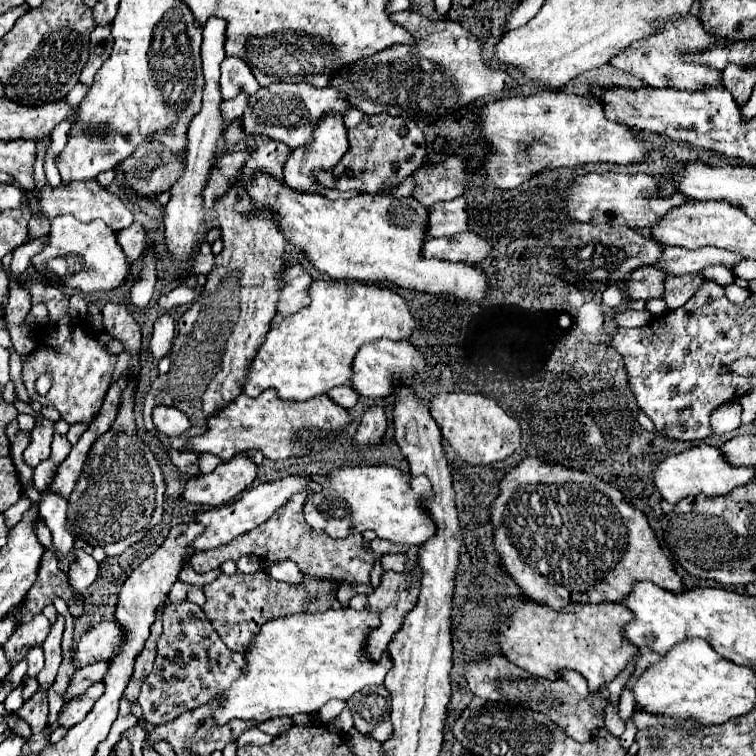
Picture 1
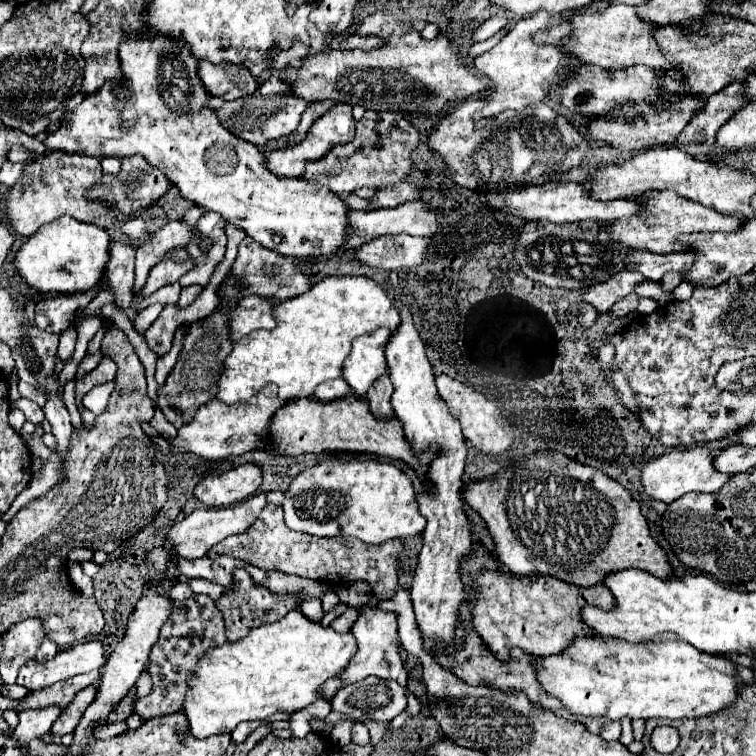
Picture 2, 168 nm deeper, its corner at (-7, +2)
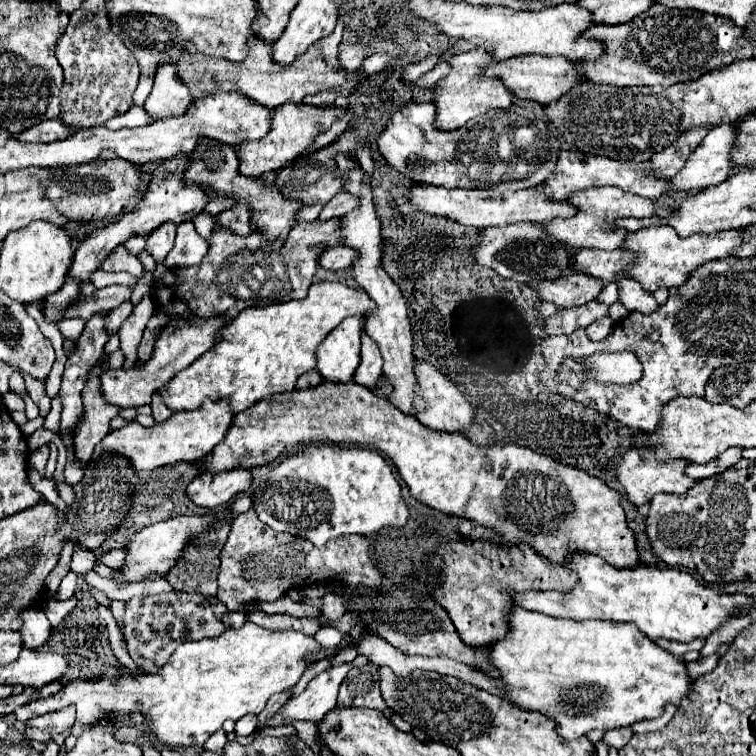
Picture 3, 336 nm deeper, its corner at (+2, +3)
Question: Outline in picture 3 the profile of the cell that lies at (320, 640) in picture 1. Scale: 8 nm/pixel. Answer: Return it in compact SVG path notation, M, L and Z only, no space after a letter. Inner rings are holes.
M247 621L239 629L225 629L219 637L205 637L201 641L187 641L181 647L175 649L175 653L169 657L167 665L157 673L145 673L143 669L137 669L137 673L131 673L127 667L113 665L113 671L103 671L101 675L93 679L77 677L63 685L63 689L47 699L37 699L31 703L25 703L15 709L17 721L25 723L33 717L39 717L43 713L49 713L49 709L63 709L67 705L81 707L81 725L93 727L95 723L103 719L123 719L123 723L129 721L131 713L141 713L145 717L145 731L153 737L153 745L157 749L179 749L179 747L193 747L203 745L217 729L221 729L223 721L233 719L239 721L247 713L261 713L273 693L289 691L297 685L303 671L309 667L305 661L307 653L315 653L319 649L319 643L297 631L269 631L263 629L251 621Z

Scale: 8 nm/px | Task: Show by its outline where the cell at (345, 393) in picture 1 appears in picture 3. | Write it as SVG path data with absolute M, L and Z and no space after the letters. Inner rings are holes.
M313 369L313 371L309 371L309 373L303 373L299 379L297 379L297 389L307 389L307 387L315 387L315 385L319 385L323 379L321 379L321 375Z

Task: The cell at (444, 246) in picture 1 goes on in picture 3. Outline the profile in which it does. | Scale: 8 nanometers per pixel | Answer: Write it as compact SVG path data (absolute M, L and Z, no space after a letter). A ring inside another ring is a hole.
M337 245L337 247L329 247L327 251L321 253L319 257L319 265L325 267L325 269L333 269L333 271L339 271L339 269L349 269L351 263L355 261L357 253L345 245Z

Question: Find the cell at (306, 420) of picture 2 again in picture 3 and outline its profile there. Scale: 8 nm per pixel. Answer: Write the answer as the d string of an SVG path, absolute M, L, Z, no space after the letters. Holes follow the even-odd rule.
M323 381L321 385L313 387L313 389L305 389L305 391L293 391L293 393L277 393L277 397L267 397L265 401L259 401L257 405L253 405L251 409L247 411L241 411L239 415L233 417L233 425L229 427L229 433L225 435L225 441L221 441L221 445L217 445L217 449L213 449L213 453L209 453L209 457L205 457L205 461L199 461L199 469L203 472L219 473L221 471L228 471L231 469L251 469L251 467L261 467L261 465L267 465L271 461L275 461L287 447L291 445L299 445L299 443L321 443L321 441L331 441L331 443L341 443L341 445L361 445L361 447L371 447L375 451L381 451L385 453L393 465L397 467L401 479L407 483L411 495L437 509L437 511L443 511L447 515L457 515L457 517L467 517L467 519L473 519L477 521L479 525L485 525L485 527L493 527L499 537L501 537L501 543L505 545L513 545L515 543L529 543L539 555L547 557L549 561L553 563L561 563L565 565L567 561L567 551L581 551L581 553L593 553L593 555L599 555L603 557L609 565L613 567L633 567L633 565L639 565L639 553L637 553L637 547L635 547L635 535L633 531L627 527L627 521L625 521L625 513L623 513L623 507L621 507L621 493L607 487L605 481L599 481L597 477L591 477L589 473L577 469L577 467L569 467L569 465L561 465L559 461L547 457L547 455L539 455L535 451L531 451L529 447L523 447L523 445L515 445L515 443L497 443L497 445L475 445L473 441L469 441L463 433L437 433L433 429L427 429L425 425L421 425L413 415L405 415L401 413L397 407L389 405L389 401L385 397L377 397L375 391L363 387L363 385L357 385L357 383L331 383L331 381Z

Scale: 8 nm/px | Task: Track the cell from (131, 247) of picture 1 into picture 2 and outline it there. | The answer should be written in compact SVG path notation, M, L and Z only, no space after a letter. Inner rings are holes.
M112 242L110 246L110 262L106 270L106 278L114 290L116 304L128 308L132 302L132 286L134 286L134 254L136 250L124 242Z

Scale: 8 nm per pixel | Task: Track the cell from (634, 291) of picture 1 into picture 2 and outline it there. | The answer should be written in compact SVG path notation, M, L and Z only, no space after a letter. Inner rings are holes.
M622 270L622 272L614 274L612 278L608 278L606 282L586 288L584 294L582 294L582 298L588 304L592 304L596 310L606 312L606 310L612 308L614 302L626 298L630 292L634 294L636 286L640 282L644 282L644 280L646 278L642 278L642 274L634 274L632 270Z

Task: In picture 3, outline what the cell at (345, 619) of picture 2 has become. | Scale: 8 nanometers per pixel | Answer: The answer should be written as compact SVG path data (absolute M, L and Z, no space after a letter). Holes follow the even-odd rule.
M348 645L345 649L341 649L334 657L333 663L331 665L337 666L344 663L353 661L358 655L358 649L355 645Z

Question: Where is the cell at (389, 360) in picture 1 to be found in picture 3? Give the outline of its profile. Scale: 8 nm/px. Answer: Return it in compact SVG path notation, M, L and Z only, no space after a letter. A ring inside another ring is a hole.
M349 317L341 321L341 325L337 325L337 329L333 329L317 347L315 369L325 381L347 383L353 379L355 369L359 365L361 329L363 319Z

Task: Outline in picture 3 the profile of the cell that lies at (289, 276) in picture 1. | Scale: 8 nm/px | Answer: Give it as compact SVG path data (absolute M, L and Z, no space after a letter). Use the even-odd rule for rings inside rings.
M213 317L213 319L199 319L199 321L171 321L159 335L151 359L139 367L135 365L133 369L115 369L115 371L103 371L99 375L101 381L101 393L105 401L111 405L117 405L121 409L125 407L141 407L141 405L151 405L151 393L163 387L177 371L189 367L195 359L199 359L205 351L215 341L215 333L225 325L227 321L223 317Z

